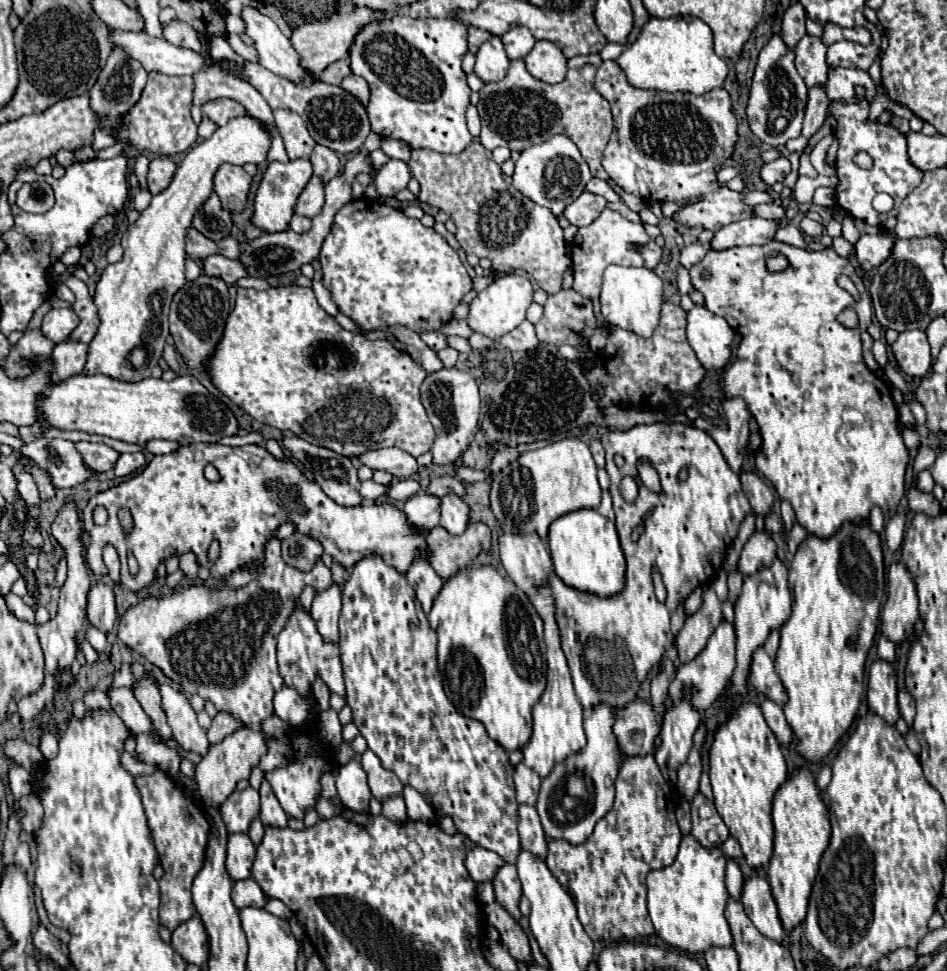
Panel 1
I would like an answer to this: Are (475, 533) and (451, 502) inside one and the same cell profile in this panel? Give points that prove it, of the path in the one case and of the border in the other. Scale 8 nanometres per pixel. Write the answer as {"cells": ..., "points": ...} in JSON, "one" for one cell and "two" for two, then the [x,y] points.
{"cells":"two","points":[[439,527],[445,528],[451,535],[462,535],[466,531],[466,528],[469,526],[470,523]]}

